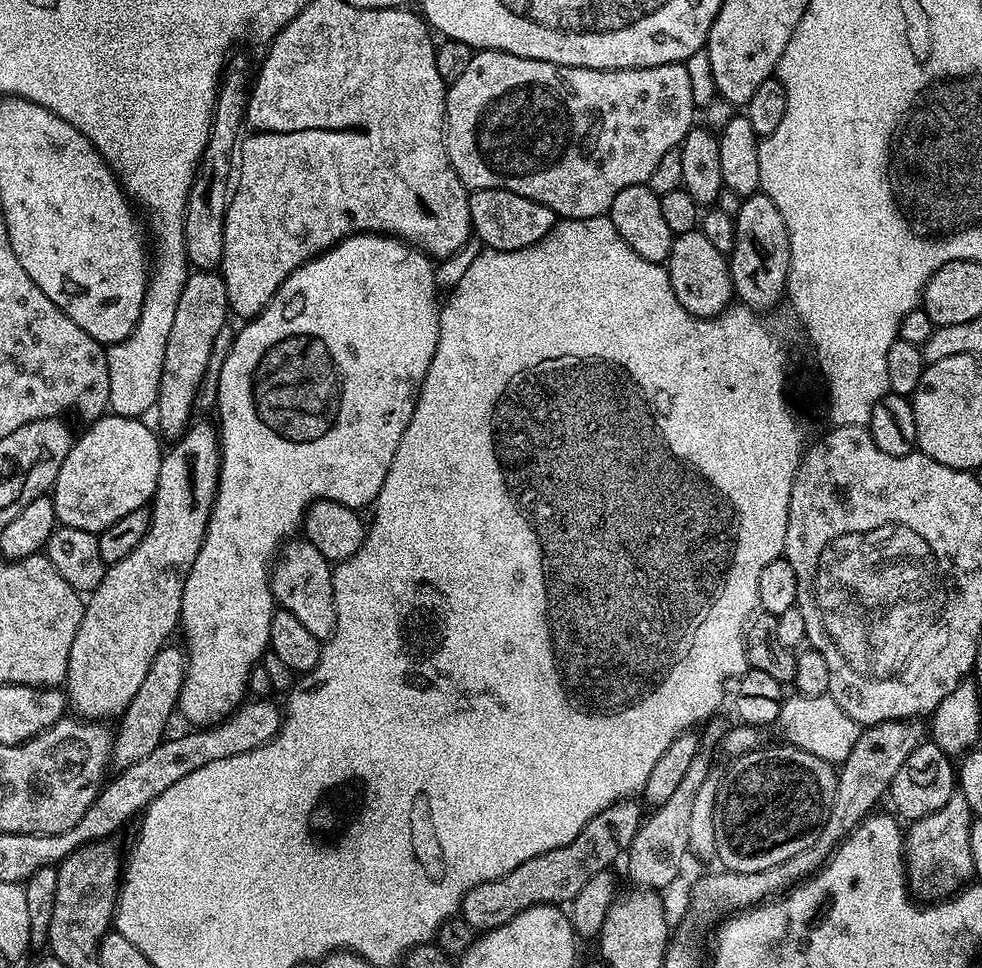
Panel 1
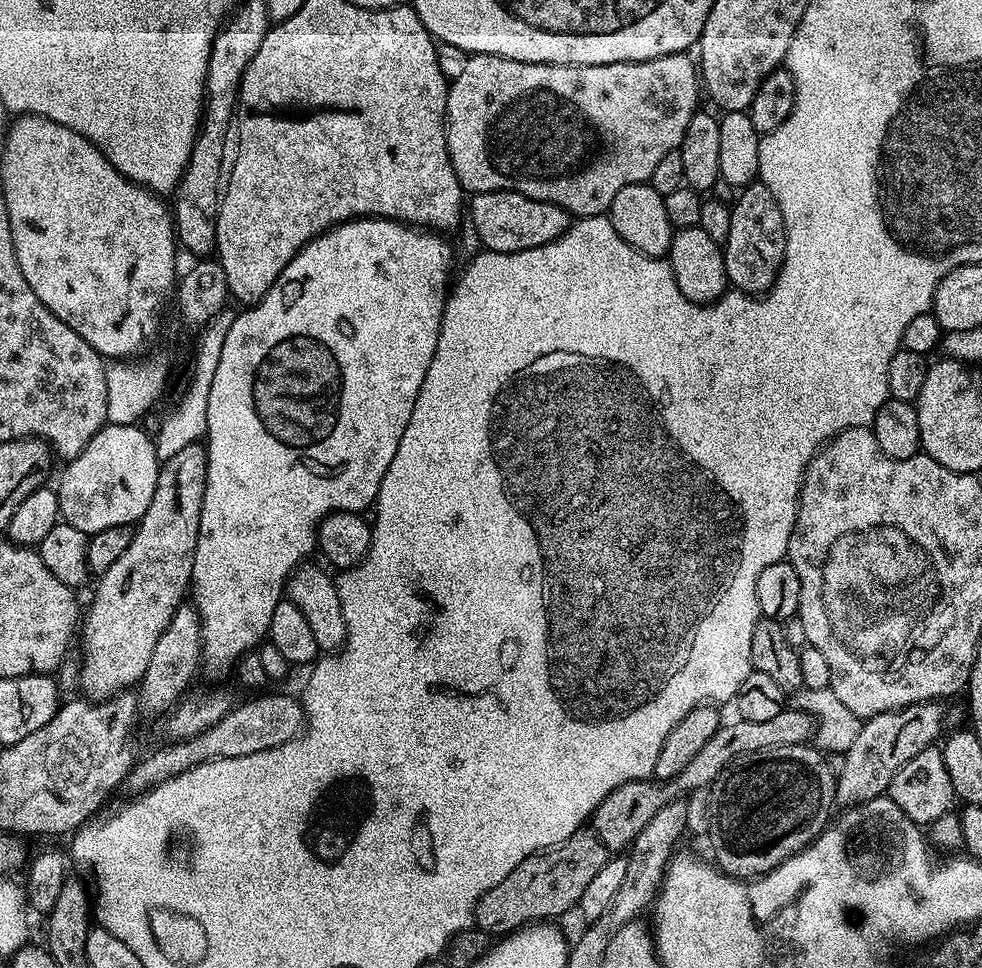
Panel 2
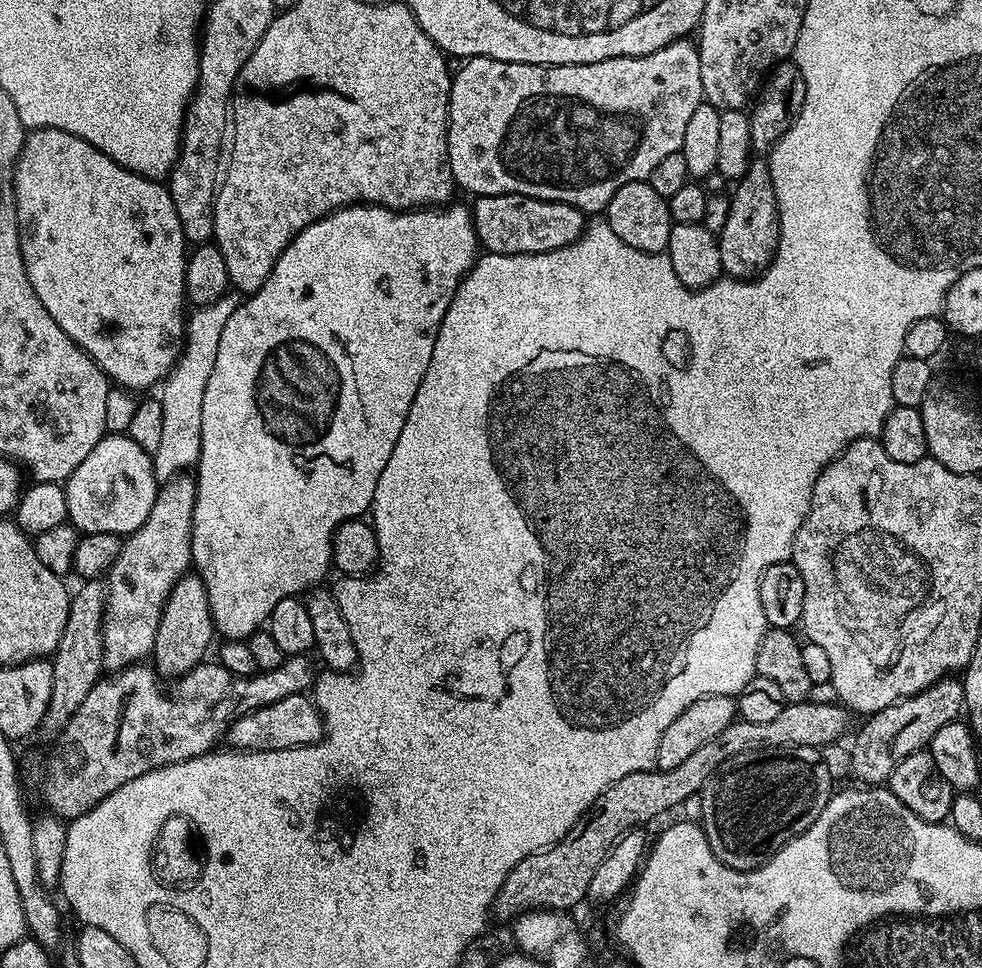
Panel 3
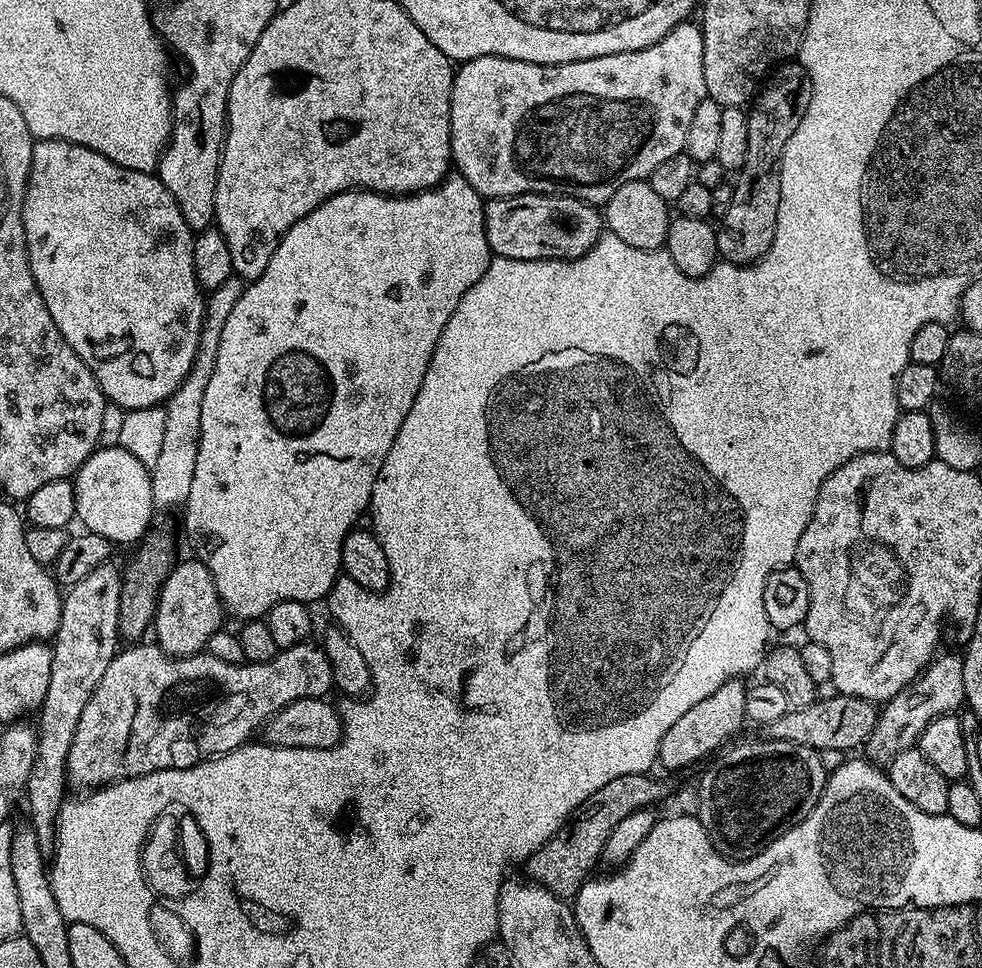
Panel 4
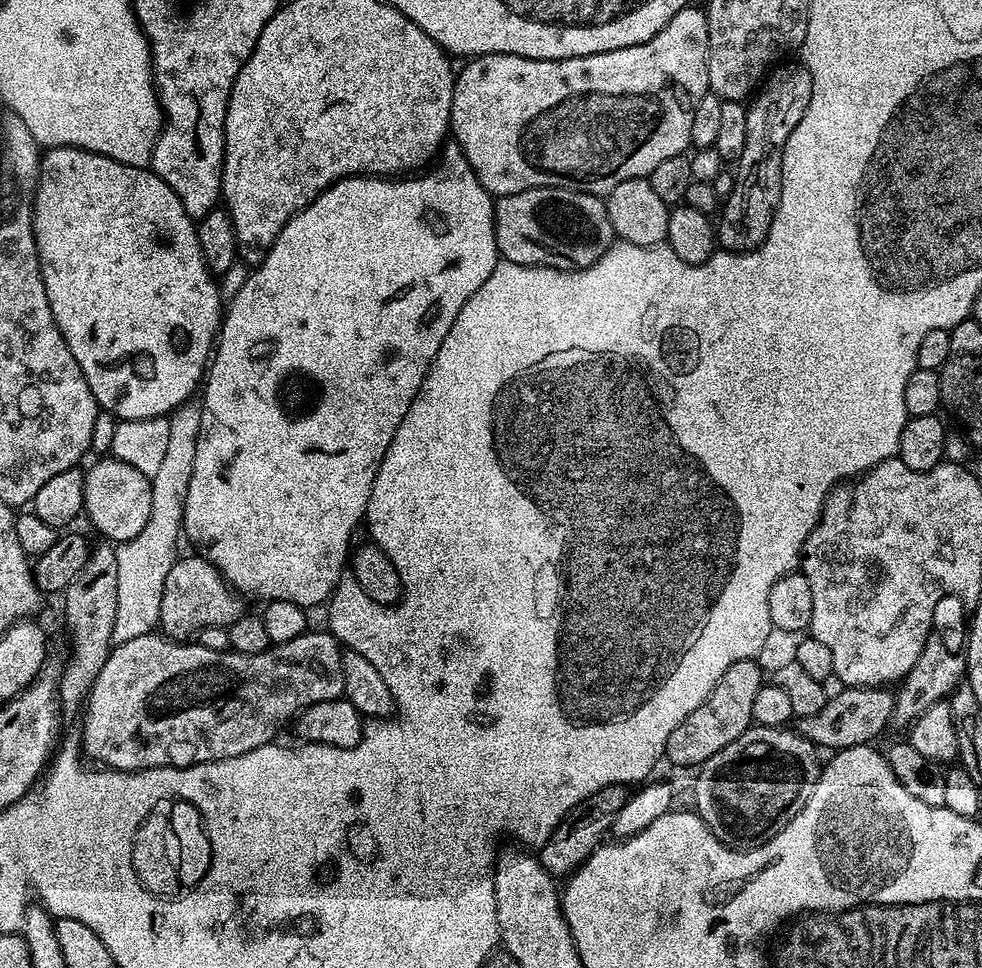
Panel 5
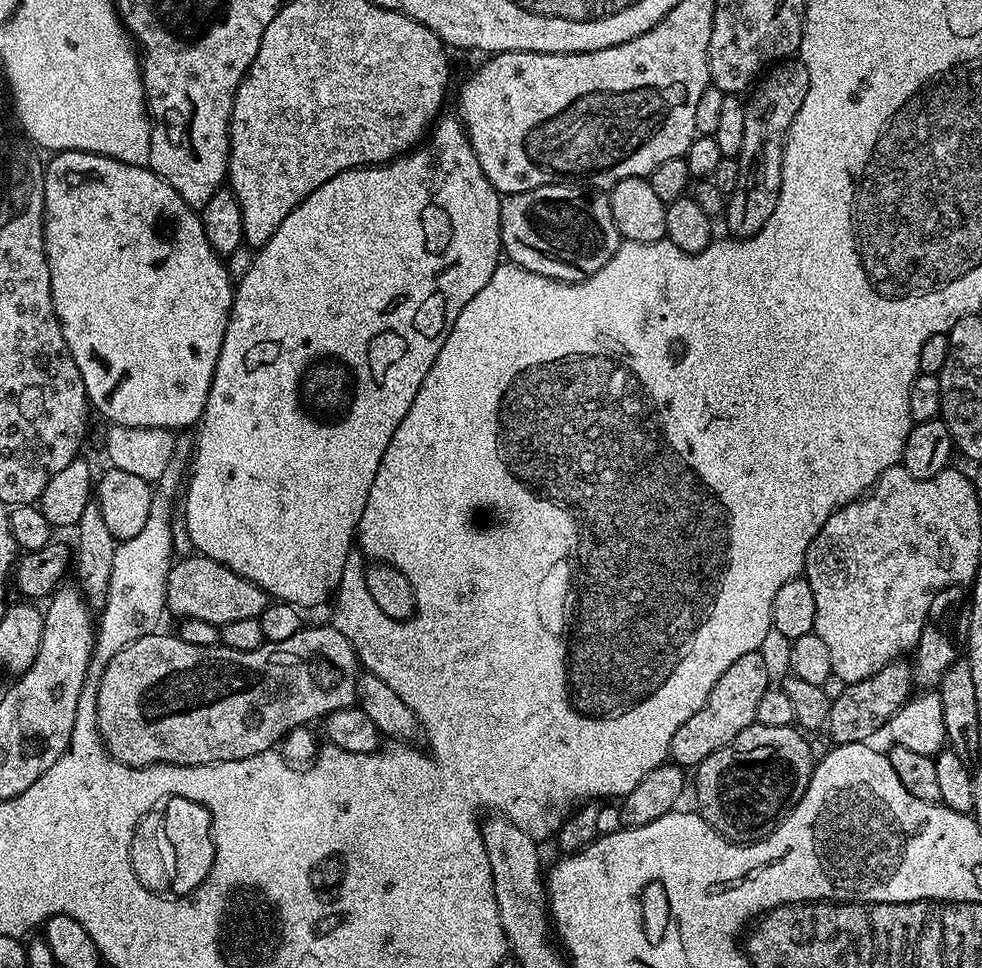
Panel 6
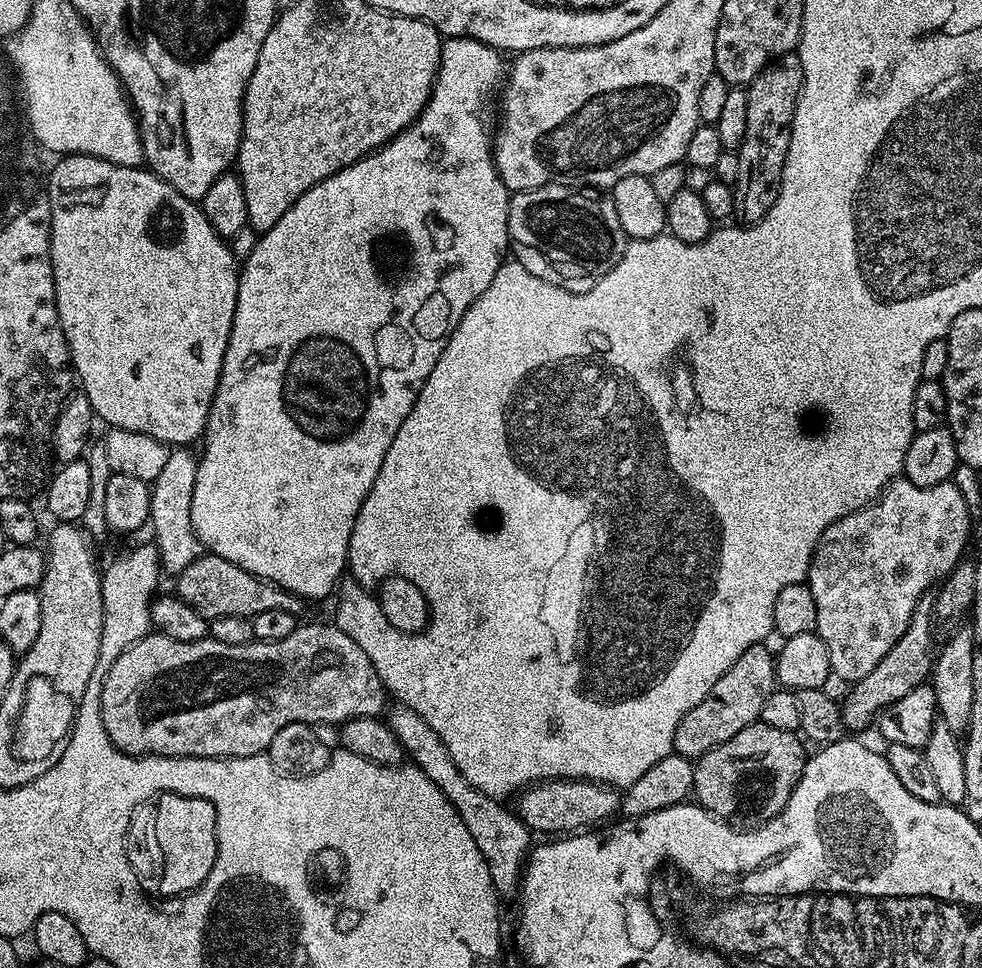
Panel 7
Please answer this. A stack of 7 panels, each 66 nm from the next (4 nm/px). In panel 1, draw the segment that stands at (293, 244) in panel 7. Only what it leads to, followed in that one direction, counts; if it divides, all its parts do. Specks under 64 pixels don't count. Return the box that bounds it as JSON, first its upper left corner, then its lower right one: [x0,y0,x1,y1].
[178,232,442,725]

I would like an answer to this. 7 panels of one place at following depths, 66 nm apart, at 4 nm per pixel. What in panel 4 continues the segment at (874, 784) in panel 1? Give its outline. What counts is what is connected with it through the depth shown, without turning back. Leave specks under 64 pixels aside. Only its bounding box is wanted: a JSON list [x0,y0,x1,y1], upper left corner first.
[866,654,966,766]

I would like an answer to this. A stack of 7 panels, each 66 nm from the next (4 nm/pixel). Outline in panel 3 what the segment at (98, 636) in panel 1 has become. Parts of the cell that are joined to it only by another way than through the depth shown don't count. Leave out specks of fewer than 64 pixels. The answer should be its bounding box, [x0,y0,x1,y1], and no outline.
[101,475,196,673]

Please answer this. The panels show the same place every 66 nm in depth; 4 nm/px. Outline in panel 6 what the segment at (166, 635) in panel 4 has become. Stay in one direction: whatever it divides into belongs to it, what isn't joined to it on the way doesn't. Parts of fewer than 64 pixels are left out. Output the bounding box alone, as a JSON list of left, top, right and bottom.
[165,554,270,626]

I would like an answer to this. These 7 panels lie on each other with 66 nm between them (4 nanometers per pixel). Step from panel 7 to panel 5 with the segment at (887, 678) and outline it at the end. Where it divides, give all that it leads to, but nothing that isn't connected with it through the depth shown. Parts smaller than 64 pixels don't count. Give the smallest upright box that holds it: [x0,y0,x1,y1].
[798,686,895,750]

